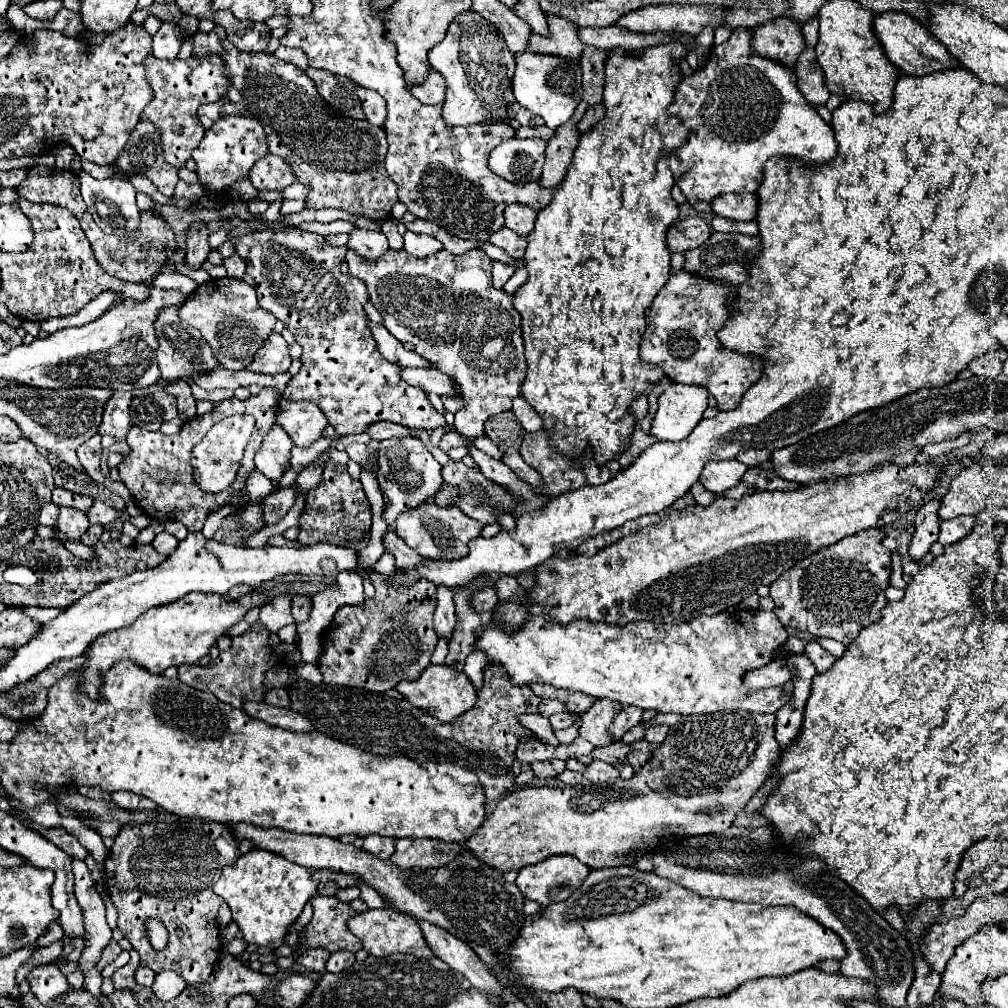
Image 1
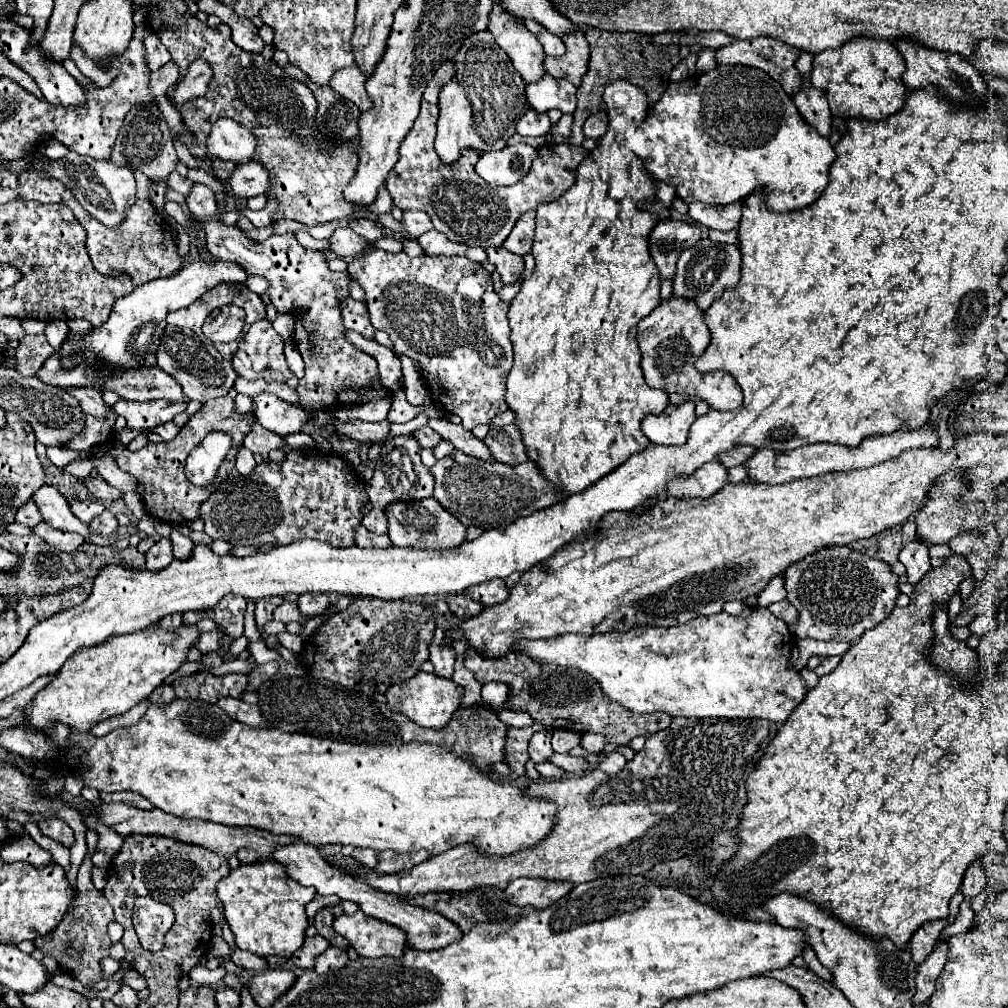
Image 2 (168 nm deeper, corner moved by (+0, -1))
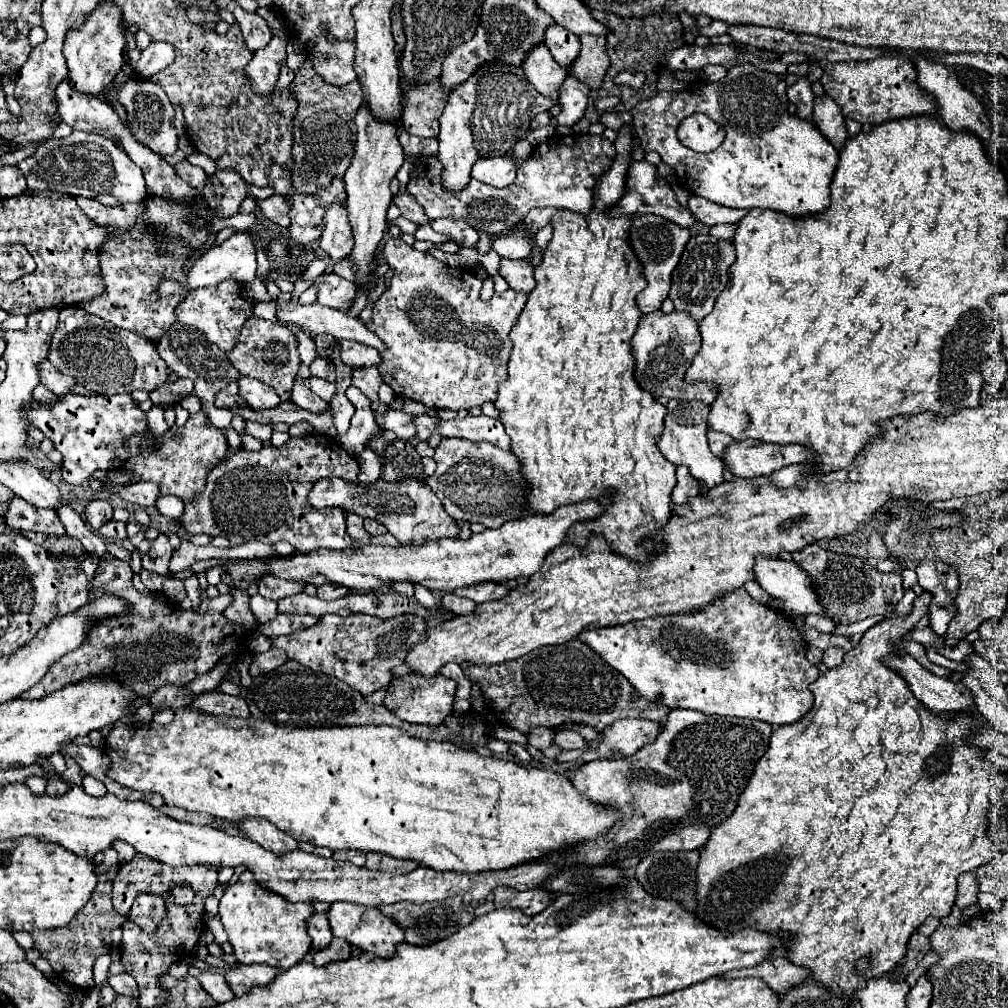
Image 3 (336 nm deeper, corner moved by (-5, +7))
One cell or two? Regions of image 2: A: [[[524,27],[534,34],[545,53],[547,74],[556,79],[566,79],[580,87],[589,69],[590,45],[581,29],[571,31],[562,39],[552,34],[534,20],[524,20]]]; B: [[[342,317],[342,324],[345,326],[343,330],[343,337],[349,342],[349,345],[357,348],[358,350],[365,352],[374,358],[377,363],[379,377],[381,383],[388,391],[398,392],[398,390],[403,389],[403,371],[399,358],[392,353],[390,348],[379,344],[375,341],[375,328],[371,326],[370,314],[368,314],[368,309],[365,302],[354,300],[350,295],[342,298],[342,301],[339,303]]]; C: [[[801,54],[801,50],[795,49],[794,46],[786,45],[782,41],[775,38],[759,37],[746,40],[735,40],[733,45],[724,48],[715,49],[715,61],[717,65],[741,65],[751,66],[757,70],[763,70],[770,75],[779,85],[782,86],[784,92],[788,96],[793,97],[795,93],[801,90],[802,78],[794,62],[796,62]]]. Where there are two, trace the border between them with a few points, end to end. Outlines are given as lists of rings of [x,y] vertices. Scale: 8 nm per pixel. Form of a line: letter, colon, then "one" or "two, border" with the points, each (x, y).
A: two, border (562, 39), (566, 49), (564, 53), (560, 56), (545, 55)
B: two, border (345, 329), (354, 329), (365, 337), (373, 339)
C: one

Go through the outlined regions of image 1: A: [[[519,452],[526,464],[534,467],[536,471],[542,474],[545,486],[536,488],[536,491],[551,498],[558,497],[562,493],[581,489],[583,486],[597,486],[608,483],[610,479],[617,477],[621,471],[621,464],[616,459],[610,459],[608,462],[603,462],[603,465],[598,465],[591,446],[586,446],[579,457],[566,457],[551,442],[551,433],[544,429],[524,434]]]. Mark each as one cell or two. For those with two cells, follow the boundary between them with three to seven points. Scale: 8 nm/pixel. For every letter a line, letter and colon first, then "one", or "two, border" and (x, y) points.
A: one

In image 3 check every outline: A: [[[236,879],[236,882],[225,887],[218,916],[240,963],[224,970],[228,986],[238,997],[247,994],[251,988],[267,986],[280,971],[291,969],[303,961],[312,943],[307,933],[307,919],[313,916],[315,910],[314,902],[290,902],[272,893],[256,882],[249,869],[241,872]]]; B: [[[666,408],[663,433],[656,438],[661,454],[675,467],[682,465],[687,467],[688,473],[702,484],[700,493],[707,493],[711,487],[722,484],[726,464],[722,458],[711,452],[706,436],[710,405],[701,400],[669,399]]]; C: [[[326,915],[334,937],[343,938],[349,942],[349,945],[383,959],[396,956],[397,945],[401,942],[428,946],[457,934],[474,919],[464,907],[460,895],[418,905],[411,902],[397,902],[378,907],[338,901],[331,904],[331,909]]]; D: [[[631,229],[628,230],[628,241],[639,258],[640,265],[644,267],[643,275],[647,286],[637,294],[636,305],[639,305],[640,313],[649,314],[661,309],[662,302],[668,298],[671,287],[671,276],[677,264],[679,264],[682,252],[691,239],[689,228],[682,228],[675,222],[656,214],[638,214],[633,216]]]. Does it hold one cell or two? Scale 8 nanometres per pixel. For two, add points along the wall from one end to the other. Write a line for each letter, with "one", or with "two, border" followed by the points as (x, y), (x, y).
A: two, border (240, 964), (262, 963), (274, 966), (280, 970)
B: one
C: two, border (377, 908), (400, 929), (403, 933), (404, 941)
D: one

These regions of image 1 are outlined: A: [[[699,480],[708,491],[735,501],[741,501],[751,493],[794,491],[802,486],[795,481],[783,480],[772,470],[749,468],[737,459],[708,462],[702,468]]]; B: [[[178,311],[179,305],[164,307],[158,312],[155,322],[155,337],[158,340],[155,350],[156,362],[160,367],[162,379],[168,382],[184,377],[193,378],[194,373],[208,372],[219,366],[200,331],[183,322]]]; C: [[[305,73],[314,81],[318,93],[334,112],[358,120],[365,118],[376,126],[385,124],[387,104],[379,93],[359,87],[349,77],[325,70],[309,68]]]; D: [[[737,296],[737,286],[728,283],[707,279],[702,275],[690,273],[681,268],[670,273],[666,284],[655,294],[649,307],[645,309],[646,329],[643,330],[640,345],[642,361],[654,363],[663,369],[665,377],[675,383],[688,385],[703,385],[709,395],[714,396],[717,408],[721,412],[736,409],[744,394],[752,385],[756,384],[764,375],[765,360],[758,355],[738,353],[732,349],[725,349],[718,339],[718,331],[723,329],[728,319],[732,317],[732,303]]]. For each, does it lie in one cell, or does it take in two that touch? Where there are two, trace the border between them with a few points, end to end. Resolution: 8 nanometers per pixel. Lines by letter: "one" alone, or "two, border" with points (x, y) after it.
A: two, border (748, 467), (737, 483), (731, 486), (723, 495)
B: one
C: two, border (358, 86), (355, 92), (365, 117)
D: one

